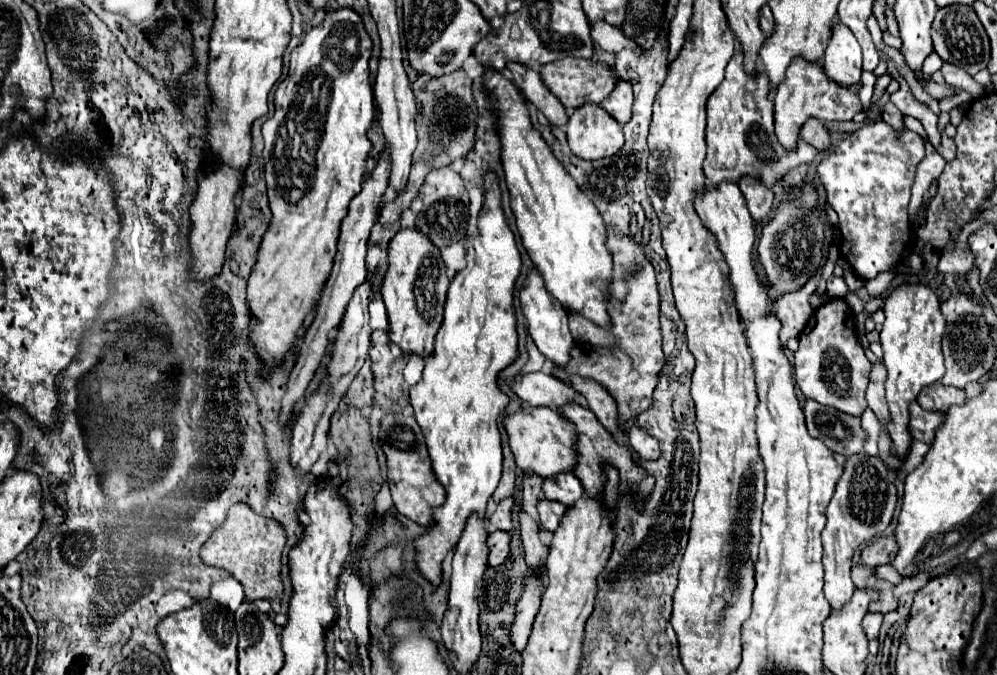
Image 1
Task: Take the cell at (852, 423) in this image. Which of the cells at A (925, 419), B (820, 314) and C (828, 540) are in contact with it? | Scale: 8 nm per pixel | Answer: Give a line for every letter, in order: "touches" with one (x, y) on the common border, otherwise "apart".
A: apart
B: touches (833, 407)
C: touches (854, 452)

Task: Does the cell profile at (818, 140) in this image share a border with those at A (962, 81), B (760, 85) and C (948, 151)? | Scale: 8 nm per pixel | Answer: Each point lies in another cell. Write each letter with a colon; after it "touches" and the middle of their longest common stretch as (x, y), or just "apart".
A: apart
B: touches (809, 144)
C: apart

